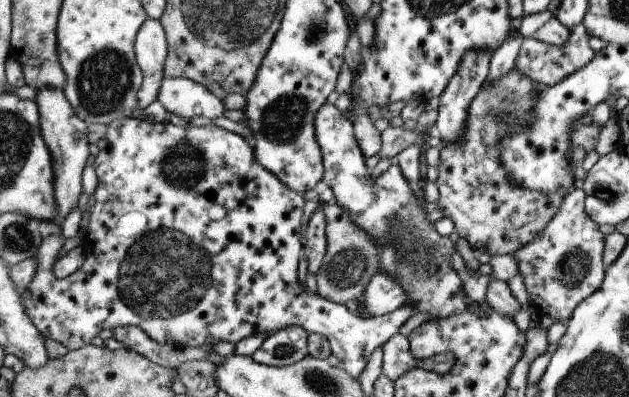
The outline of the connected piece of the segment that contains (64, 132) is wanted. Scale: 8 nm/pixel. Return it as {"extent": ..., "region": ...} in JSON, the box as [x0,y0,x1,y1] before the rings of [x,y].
{"extent":[34,87,91,226],"region":[[[44,87],[38,89],[34,99],[40,110],[40,127],[42,135],[50,148],[55,173],[56,215],[55,222],[61,226],[66,217],[78,207],[83,189],[83,173],[90,159],[91,144],[89,143],[89,124],[82,121],[74,111],[62,89]]]}

